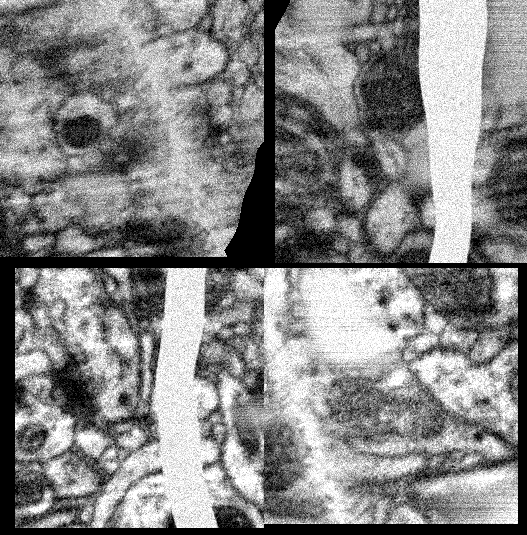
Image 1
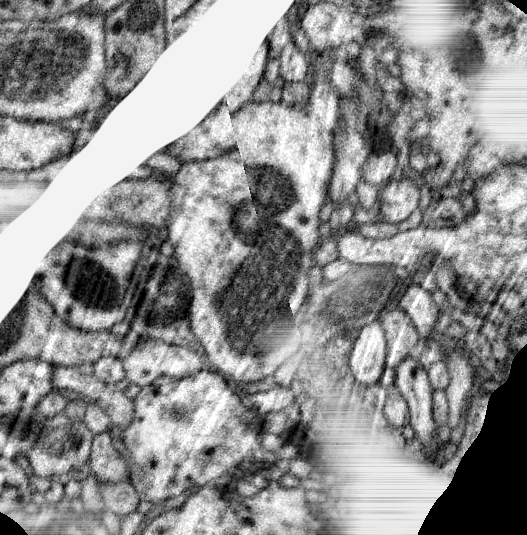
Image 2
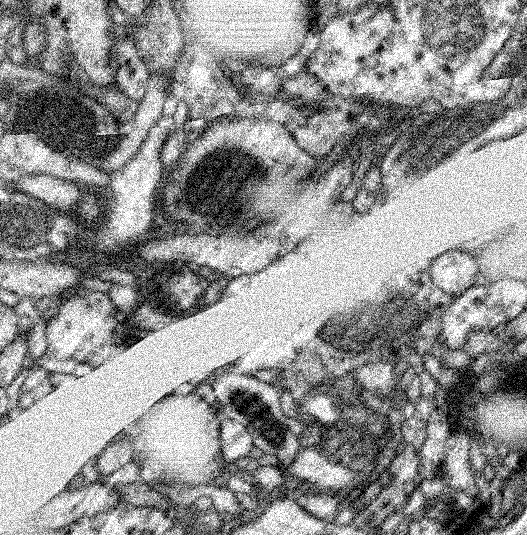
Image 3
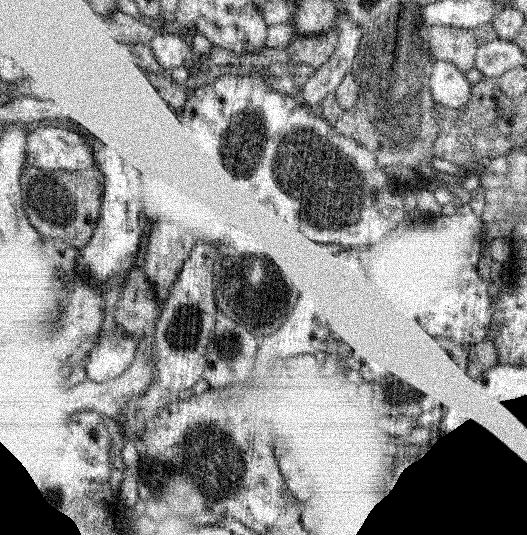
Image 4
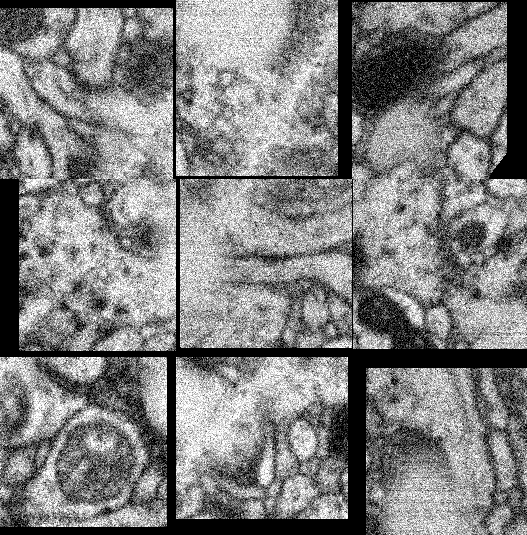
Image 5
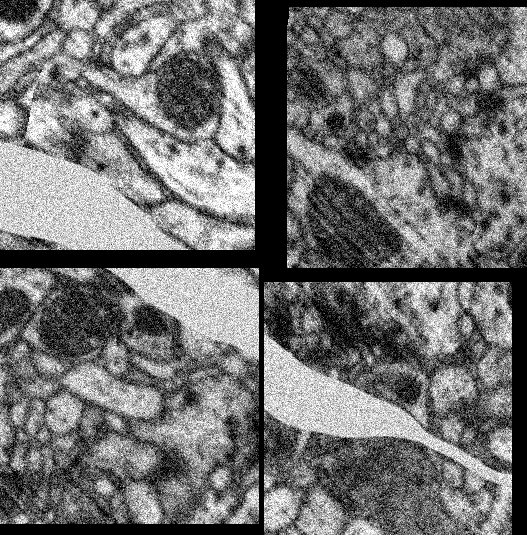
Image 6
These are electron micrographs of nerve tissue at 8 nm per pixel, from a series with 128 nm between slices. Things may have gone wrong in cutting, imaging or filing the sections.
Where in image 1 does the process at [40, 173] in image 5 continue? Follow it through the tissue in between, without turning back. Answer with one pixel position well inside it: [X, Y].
[392, 215]

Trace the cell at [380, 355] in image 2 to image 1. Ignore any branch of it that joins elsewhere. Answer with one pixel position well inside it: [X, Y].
[183, 3]

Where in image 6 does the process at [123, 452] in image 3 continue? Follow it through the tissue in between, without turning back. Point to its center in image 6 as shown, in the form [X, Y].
[89, 382]

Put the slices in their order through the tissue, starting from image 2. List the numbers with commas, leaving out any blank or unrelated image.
2, 4, 6, 3, 1, 5

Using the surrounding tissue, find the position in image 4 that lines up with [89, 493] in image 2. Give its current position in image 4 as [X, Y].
[417, 426]

